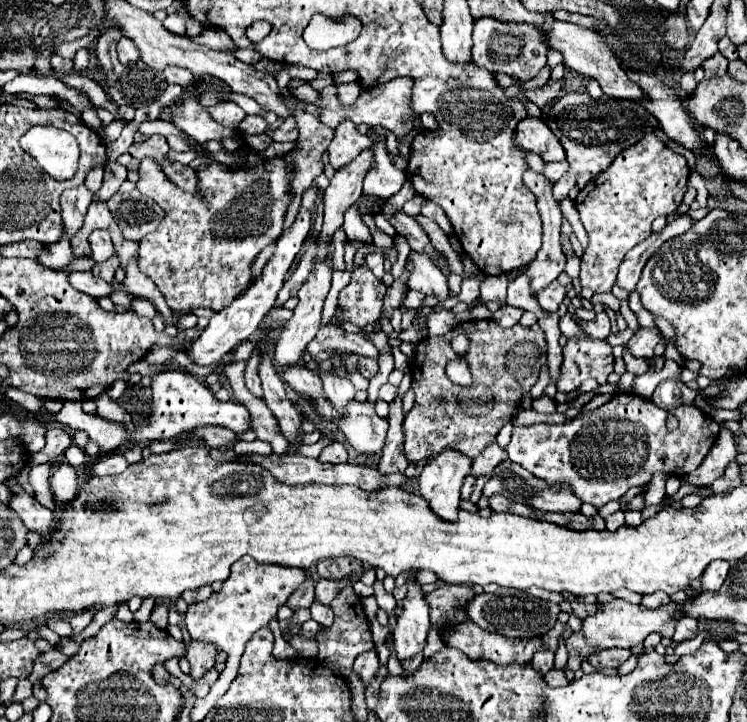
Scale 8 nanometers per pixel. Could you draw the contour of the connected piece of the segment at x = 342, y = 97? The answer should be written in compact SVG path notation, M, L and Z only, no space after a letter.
M359 82L339 84L339 90L337 90L339 102L343 102L343 104L353 104L353 102L357 100L359 94L361 94L361 86L359 86Z

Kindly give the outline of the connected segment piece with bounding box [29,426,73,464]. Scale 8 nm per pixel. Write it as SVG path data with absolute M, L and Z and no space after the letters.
M51 426L47 430L47 444L39 454L31 454L29 464L43 464L57 460L69 446L73 444L73 436L63 426Z

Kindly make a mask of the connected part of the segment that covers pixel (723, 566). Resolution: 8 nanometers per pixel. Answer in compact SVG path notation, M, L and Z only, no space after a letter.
M715 560L709 564L701 576L702 591L716 591L721 588L729 572L729 562L725 560Z

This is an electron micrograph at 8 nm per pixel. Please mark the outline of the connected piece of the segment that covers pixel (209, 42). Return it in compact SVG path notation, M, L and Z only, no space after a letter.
M205 28L203 34L199 34L197 38L199 38L201 44L205 44L205 46L209 46L213 50L219 50L219 52L229 52L231 54L231 52L237 50L237 46L229 38L229 34L219 30L219 28Z

